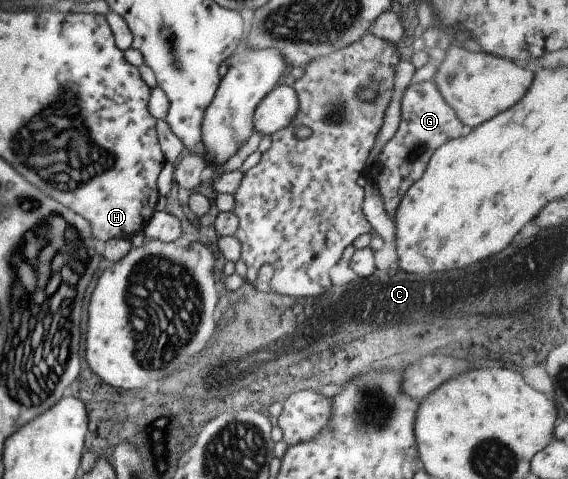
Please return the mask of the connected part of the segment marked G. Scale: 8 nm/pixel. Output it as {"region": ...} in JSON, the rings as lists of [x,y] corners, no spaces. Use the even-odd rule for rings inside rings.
{"region":[[[434,80],[410,84],[408,88],[405,88],[401,99],[401,118],[398,129],[393,138],[384,145],[377,162],[367,166],[365,173],[369,181],[378,186],[392,224],[395,224],[396,212],[408,188],[422,178],[422,173],[426,170],[428,160],[434,152],[445,142],[466,134],[468,130],[470,128],[466,128],[458,120],[454,109],[446,104]]]}

